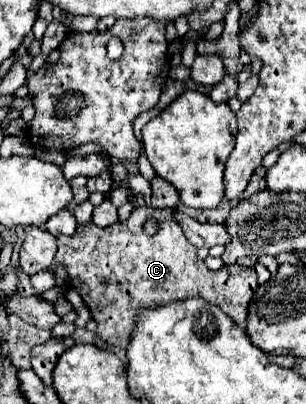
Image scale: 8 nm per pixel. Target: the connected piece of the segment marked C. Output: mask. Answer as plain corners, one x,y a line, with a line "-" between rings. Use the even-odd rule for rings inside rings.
141,207
131,213
127,221
117,221
109,227
97,227
95,223
85,223
77,225
77,233
73,237
57,237
57,255
53,265
49,267
51,273
55,273
57,265
65,267
67,273
67,287
79,291
83,303
91,311
91,317
97,323
95,335
109,343
125,349
129,345
129,337
133,333
135,317
139,309
143,307
157,307
165,305
169,301
177,299
189,299
189,297
203,297
211,305
217,305
221,311
225,311
241,329
245,329
245,309
249,305
249,297
253,297
257,289
257,273
253,267
241,267
237,263
233,265
223,265
219,271
207,269
203,261
197,257
197,247
189,245
185,235
181,233
181,227
177,221
173,221
173,211
171,209
153,209
153,207
-
155,219
159,223
159,229
155,235
147,235
143,231
145,221

